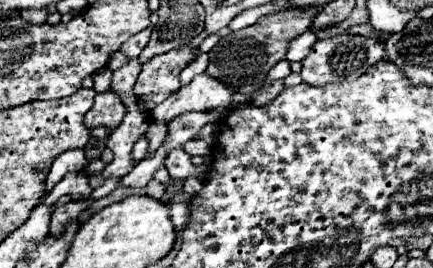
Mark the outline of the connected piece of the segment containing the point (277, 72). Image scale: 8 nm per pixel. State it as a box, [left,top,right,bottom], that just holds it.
[263,60,291,86]

